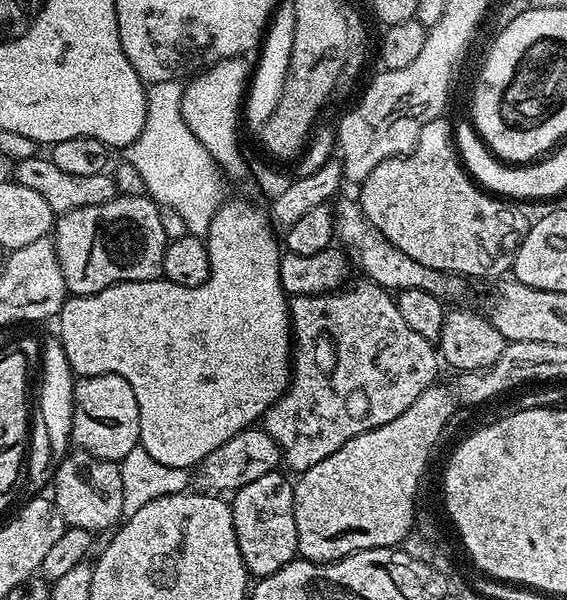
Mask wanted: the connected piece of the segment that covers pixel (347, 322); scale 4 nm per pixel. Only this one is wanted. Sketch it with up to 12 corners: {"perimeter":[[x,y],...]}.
{"perimeter":[[375,282],[291,301],[262,417],[299,474],[437,383]]}

